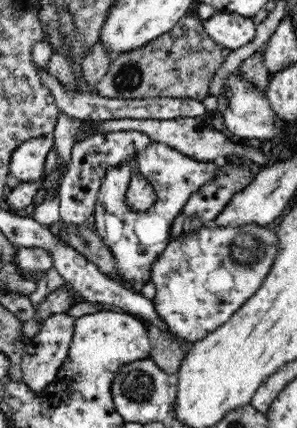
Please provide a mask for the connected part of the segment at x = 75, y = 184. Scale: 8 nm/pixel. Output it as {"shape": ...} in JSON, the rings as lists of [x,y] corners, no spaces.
{"shape":[[[128,130],[92,134],[82,141],[75,142],[71,149],[71,160],[59,185],[59,221],[63,223],[63,227],[80,226],[84,221],[88,221],[88,217],[94,215],[98,191],[107,171],[134,159],[140,151],[144,151],[144,147],[148,147],[150,141],[148,134]]]}

